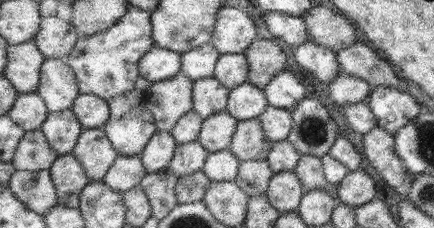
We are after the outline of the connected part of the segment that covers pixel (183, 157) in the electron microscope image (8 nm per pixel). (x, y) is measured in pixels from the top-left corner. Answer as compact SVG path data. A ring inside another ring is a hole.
M200 141L179 143L176 155L173 156L172 163L168 165L168 168L179 178L201 172L209 156L210 151L205 149Z

